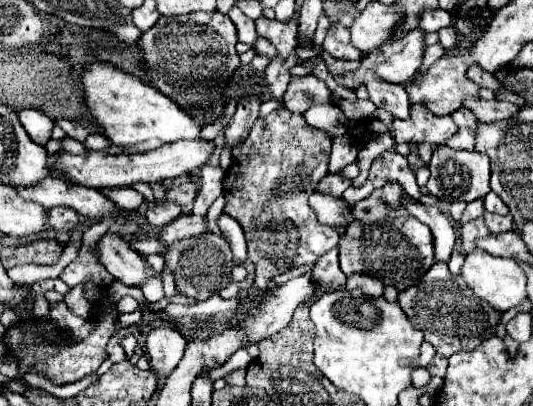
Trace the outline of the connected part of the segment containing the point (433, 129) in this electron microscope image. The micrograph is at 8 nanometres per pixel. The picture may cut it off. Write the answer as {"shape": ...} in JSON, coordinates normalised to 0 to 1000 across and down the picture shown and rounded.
{"shape":[[[775,256],[764,296],[737,296],[737,340],[745,350],[805,350],[812,360],[835,355],[854,330],[846,286],[812,286],[797,256]]]}

